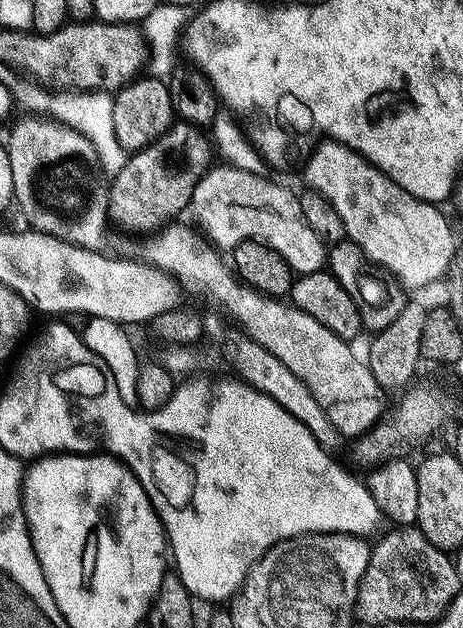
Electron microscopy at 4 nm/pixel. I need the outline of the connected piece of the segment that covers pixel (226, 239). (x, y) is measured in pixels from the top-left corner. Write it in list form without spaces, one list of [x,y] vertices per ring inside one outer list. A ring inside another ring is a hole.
[[[214,165],[207,171],[206,176],[199,181],[190,198],[189,210],[194,211],[198,218],[197,226],[204,232],[205,238],[215,248],[233,249],[244,241],[256,241],[276,249],[284,261],[288,261],[291,271],[298,275],[307,275],[323,270],[328,263],[328,247],[322,238],[308,225],[308,221],[302,212],[302,201],[297,194],[293,195],[286,187],[273,183],[266,175],[256,173],[244,173],[244,169],[236,169],[229,165]]]

